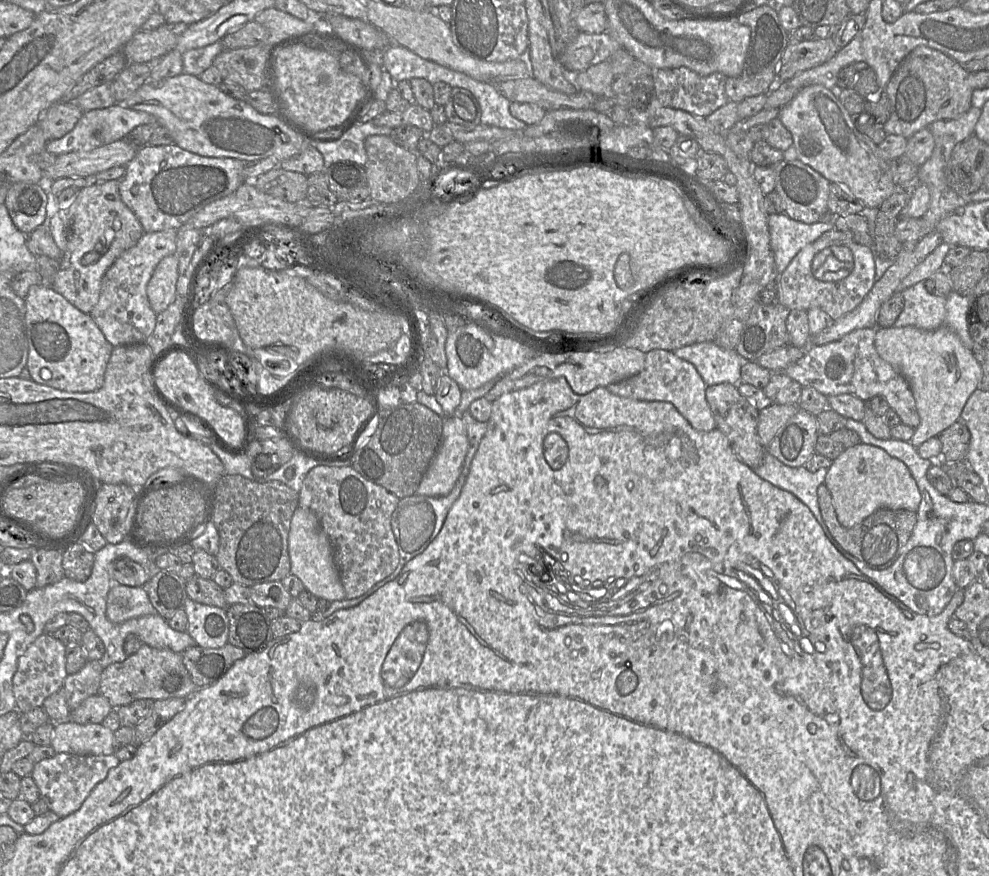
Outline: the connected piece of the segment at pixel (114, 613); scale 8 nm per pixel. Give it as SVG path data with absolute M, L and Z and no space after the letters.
M114 583L107 596L106 616L113 623L122 623L132 618L156 615L143 587Z

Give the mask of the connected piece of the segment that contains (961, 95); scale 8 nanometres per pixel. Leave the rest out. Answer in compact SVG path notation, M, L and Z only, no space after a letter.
M927 46L913 49L885 87L890 101L890 116L883 126L886 134L909 139L936 121L957 119L966 113L972 107L969 74L962 64L939 50Z

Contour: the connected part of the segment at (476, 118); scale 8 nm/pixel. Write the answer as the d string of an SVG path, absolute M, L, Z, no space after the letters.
M452 88L444 106L447 120L461 126L477 126L481 123L481 109L475 96L467 89Z

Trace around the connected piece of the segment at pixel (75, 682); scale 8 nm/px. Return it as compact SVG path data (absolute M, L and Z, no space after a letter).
M88 660L79 672L66 676L63 689L70 711L89 696L98 693L102 671L98 660Z

